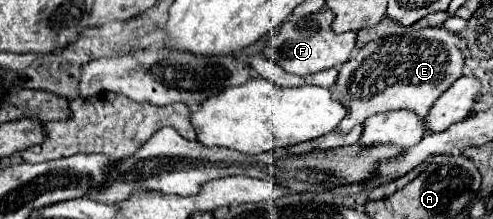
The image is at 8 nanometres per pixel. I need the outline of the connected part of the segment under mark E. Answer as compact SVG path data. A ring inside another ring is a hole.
M421 28L403 36L389 36L365 44L355 60L347 60L331 88L333 100L347 108L347 116L337 126L337 132L327 136L307 140L303 144L287 148L291 154L305 154L313 148L337 148L354 145L363 131L362 125L369 116L389 110L413 110L417 116L425 118L433 102L461 76L463 54L457 48L457 36L443 28ZM355 126L355 129L352 129ZM345 132L349 132L345 134Z

